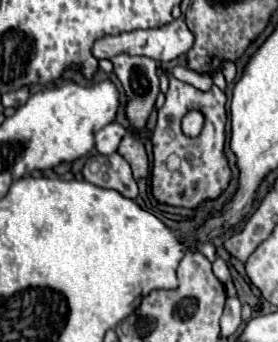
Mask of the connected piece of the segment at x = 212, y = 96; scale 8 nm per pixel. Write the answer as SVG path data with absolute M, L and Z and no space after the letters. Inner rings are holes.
M174 76L170 78L170 88L166 92L166 102L164 106L158 110L158 124L154 128L154 136L152 136L152 152L154 152L154 168L152 168L152 192L154 198L158 202L170 204L170 206L182 206L182 208L196 208L202 200L206 198L218 198L222 194L222 190L228 186L230 180L230 168L228 162L222 154L224 150L224 142L226 142L226 134L224 134L224 126L226 126L226 94L212 86L208 92L200 92L194 86L176 80ZM190 110L200 110L206 118L206 124L200 132L198 138L188 138L182 132L182 118L186 112ZM170 158L176 158L174 164L170 164Z

